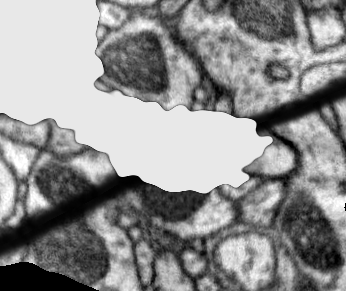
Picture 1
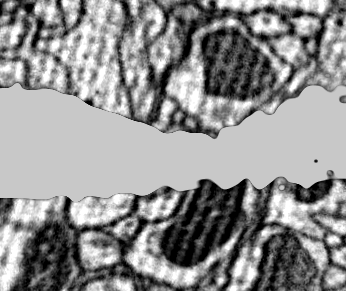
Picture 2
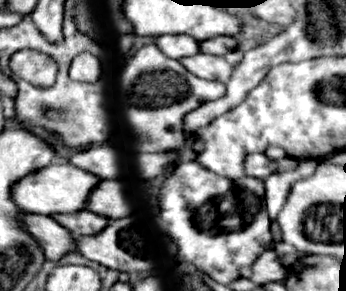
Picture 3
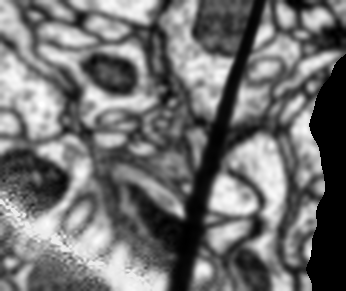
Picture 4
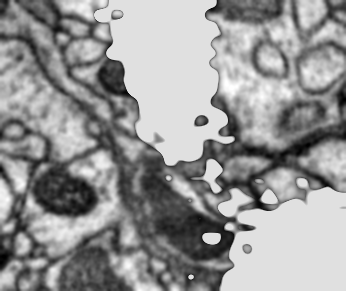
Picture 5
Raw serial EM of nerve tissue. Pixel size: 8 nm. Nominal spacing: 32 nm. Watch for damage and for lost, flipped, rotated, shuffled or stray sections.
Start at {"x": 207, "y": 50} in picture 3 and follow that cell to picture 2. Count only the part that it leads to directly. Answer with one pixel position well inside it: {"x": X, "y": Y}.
{"x": 306, "y": 25}

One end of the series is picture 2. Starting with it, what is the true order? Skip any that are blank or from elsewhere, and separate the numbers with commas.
2, 1, 5, 3, 4

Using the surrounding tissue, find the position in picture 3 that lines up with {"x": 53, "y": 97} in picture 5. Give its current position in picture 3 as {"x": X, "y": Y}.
{"x": 240, "y": 117}

